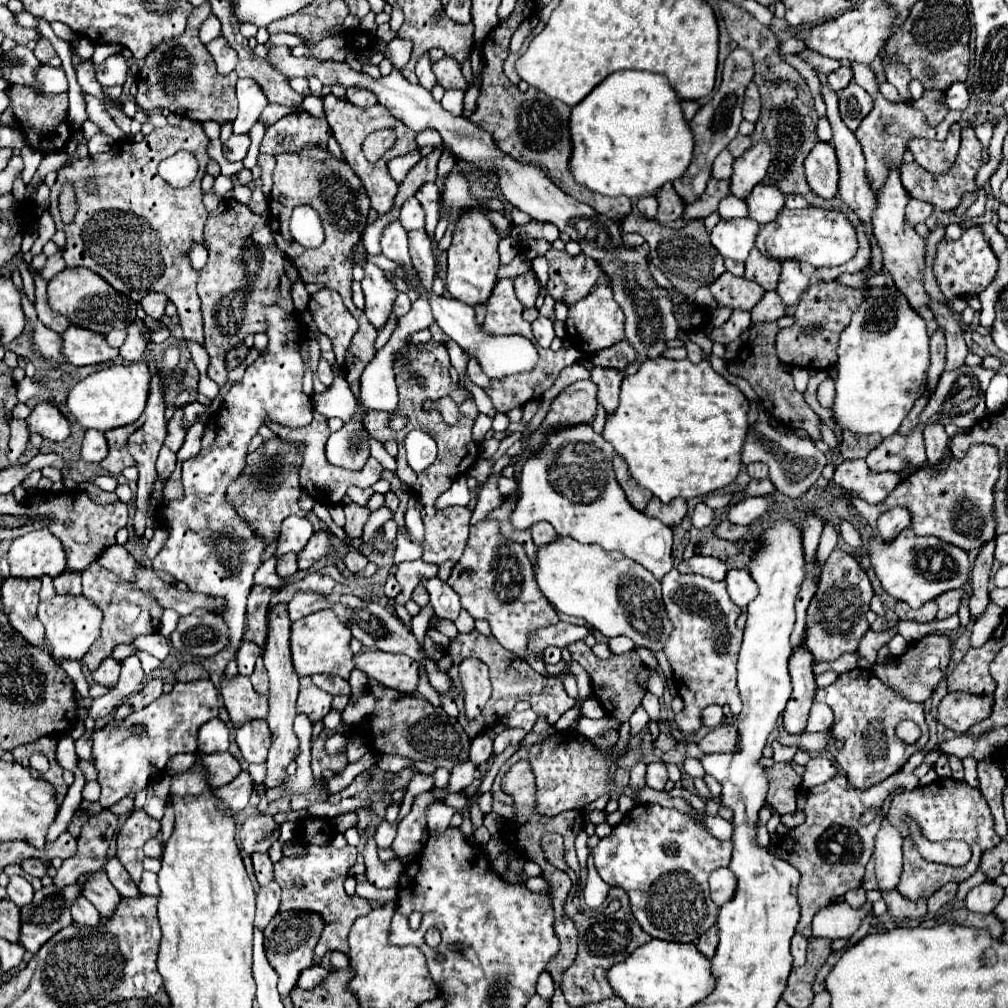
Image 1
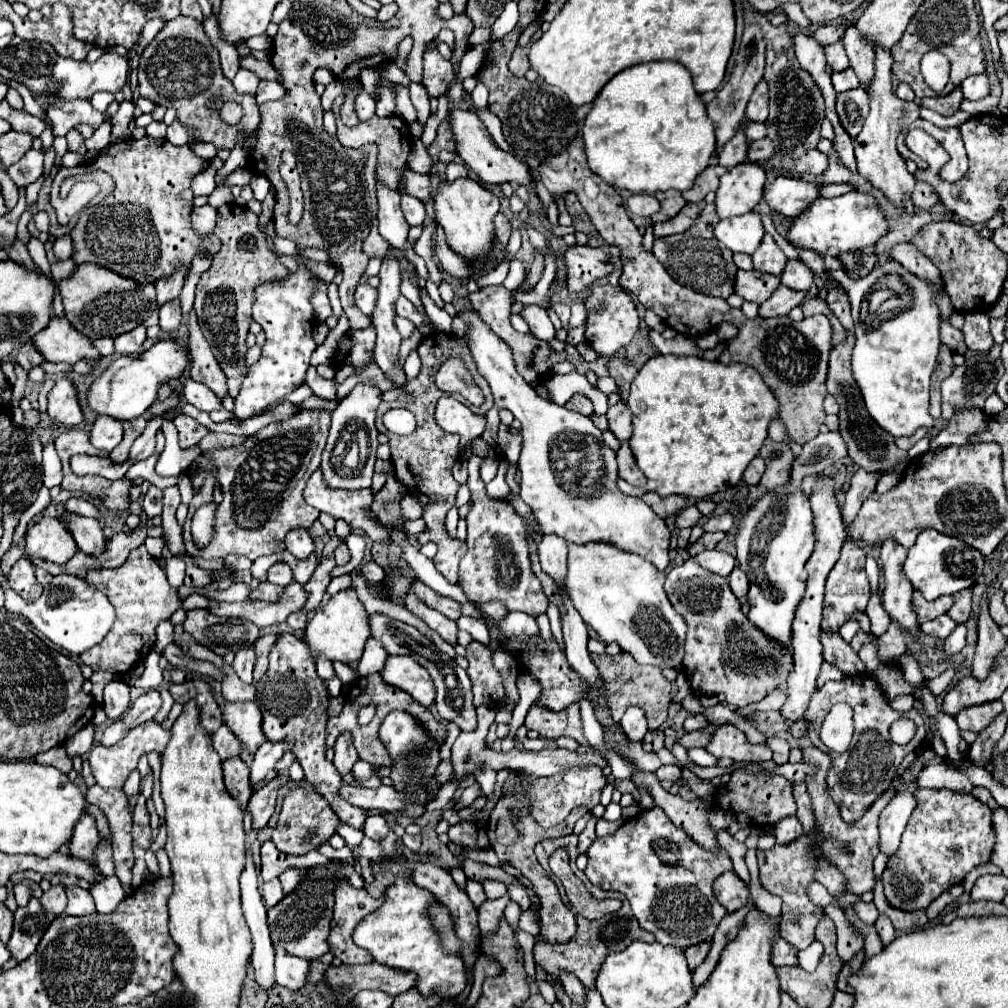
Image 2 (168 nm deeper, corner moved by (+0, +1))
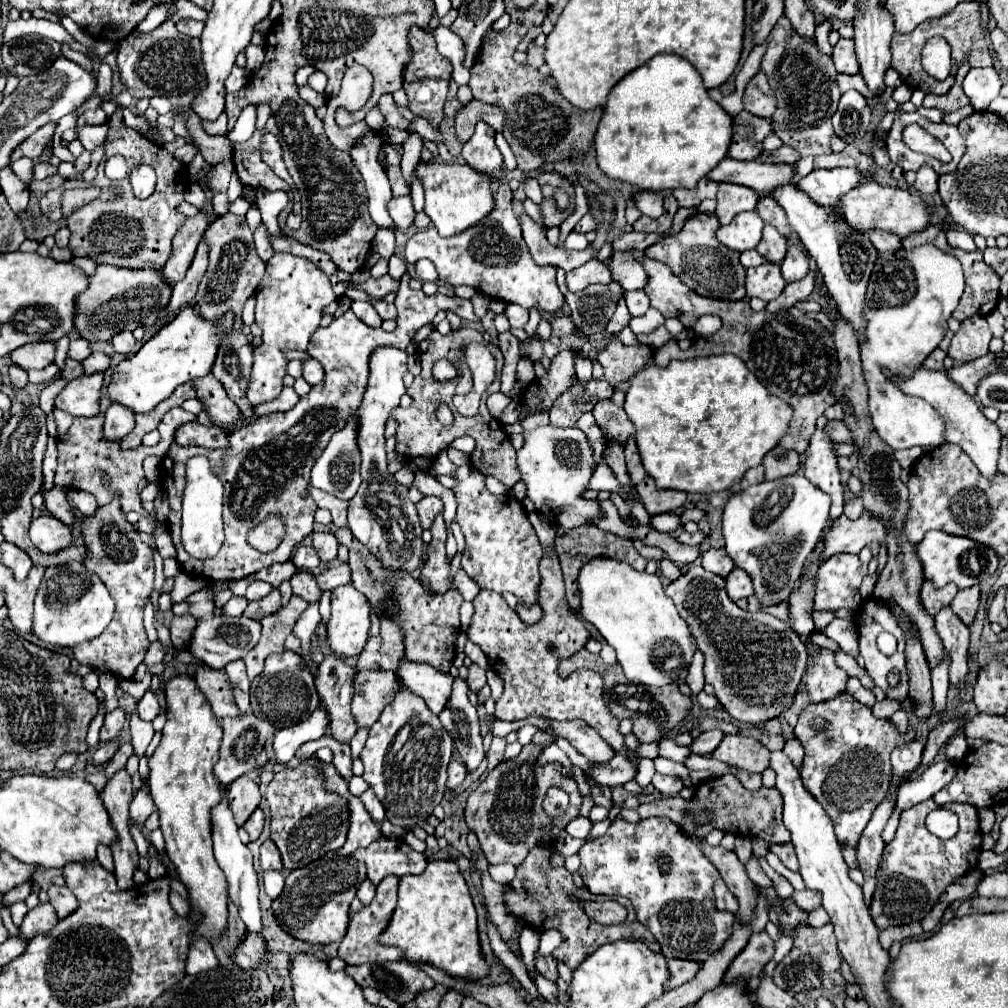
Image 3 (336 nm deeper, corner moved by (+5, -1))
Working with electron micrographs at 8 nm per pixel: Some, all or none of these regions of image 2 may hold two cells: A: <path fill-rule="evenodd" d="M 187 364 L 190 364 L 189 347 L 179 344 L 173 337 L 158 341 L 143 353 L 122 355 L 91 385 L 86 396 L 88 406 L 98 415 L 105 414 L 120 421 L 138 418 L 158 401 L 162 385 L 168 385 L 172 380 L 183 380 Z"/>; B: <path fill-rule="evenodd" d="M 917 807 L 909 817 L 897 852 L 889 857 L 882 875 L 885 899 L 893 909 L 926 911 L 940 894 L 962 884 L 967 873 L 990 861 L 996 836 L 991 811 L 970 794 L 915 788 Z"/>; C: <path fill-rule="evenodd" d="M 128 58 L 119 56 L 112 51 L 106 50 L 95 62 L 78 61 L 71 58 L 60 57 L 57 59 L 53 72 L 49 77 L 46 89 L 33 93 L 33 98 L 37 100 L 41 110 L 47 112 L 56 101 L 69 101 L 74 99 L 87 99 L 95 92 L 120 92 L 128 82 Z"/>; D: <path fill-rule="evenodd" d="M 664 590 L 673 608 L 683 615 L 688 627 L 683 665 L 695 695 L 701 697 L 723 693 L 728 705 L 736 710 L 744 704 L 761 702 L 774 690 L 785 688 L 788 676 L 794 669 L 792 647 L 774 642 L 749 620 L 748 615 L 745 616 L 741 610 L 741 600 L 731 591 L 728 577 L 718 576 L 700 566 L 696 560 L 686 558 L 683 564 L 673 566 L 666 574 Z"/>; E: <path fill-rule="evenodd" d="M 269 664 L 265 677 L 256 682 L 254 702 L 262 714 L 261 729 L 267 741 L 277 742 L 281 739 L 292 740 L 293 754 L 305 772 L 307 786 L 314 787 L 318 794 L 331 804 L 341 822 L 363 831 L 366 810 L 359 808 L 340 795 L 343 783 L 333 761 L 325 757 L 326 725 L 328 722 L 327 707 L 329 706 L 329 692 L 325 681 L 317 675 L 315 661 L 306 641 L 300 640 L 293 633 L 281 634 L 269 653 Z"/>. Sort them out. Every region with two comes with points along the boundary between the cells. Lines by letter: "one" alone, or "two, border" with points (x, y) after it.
A: one
B: one
C: one
D: one
E: one

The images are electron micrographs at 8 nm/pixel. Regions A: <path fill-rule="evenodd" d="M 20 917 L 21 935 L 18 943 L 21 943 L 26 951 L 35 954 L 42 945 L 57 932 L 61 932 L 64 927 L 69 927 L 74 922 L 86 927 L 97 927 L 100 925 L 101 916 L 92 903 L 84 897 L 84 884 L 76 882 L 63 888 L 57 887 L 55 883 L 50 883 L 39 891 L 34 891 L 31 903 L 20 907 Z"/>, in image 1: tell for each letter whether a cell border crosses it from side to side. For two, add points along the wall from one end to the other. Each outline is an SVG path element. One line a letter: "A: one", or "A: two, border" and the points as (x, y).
A: two, border (83, 894), (70, 907), (70, 915), (74, 921)

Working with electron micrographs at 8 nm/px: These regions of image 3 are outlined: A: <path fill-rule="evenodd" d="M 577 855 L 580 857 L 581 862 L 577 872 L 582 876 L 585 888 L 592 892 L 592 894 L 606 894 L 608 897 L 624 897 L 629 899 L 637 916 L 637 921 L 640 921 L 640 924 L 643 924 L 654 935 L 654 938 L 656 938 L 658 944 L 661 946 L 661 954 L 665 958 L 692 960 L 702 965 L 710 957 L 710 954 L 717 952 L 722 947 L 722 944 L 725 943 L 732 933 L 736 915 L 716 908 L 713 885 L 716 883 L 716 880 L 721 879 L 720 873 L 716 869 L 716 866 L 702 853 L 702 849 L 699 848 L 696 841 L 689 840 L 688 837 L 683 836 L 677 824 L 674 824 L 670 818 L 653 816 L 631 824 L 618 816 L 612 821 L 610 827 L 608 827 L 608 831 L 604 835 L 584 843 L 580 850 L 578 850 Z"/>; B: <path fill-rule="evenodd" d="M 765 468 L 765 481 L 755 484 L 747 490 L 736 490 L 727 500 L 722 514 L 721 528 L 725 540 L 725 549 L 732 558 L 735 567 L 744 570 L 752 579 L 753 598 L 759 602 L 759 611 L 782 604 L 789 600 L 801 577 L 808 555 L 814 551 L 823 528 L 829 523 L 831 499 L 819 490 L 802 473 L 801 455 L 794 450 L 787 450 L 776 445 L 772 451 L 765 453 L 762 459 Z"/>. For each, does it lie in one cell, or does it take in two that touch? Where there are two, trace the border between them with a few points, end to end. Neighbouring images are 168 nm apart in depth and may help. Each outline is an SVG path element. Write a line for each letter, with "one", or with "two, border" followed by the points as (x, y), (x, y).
A: one
B: two, border (801, 471), (778, 479), (765, 481)

